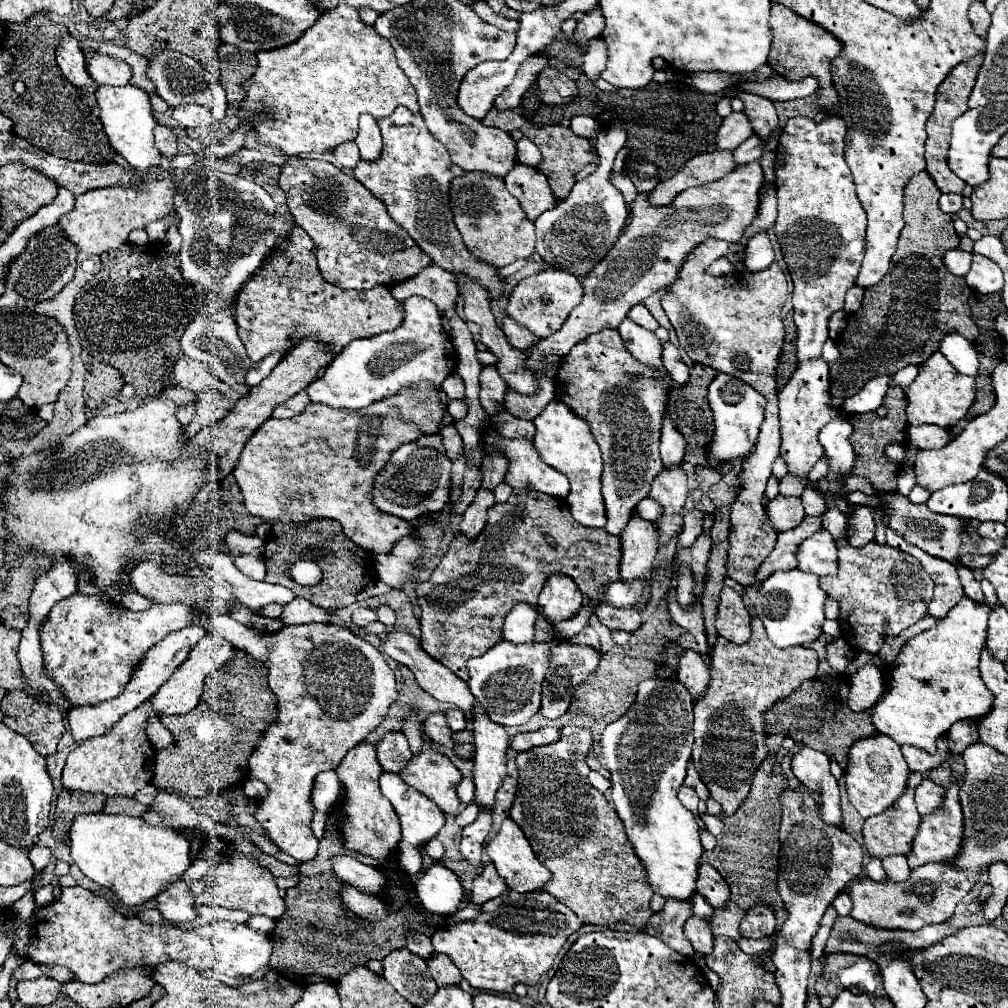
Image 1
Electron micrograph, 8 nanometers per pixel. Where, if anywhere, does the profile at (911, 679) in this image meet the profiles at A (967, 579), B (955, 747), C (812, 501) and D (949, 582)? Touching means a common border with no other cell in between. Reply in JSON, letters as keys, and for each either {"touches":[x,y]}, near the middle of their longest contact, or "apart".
{"A":{"touches":[973,601]},"B":{"touches":[960,720]},"C":"apart","D":{"touches":[952,608]}}

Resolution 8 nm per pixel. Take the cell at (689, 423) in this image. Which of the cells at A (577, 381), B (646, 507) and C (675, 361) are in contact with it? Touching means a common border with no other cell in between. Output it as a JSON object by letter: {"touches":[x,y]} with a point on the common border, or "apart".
{"A":{"touches":[667,396]},"B":"apart","C":{"touches":[685,383]}}

